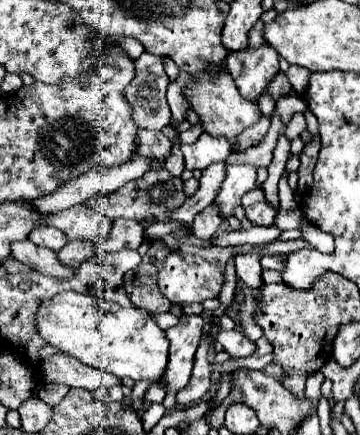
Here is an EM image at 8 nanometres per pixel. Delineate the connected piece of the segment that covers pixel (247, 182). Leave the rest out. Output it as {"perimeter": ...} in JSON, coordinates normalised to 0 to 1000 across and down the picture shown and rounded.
{"perimeter":[[[650,379],[628,389],[628,407],[594,457],[594,471],[611,480],[617,508],[650,494],[650,480],[667,471],[672,448],[700,439],[711,425],[711,384]]]}

